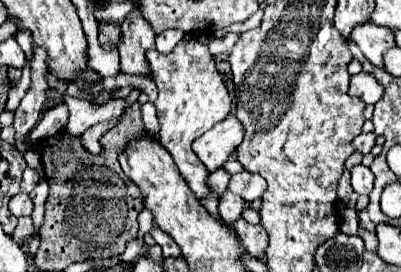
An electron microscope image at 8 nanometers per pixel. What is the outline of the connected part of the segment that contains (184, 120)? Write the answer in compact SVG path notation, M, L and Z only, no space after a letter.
M181 40L177 48L171 54L161 54L157 50L147 52L147 60L151 66L151 78L159 88L159 98L155 102L157 118L161 124L161 144L169 150L173 156L181 176L189 184L189 188L195 192L195 196L203 198L205 194L211 194L207 188L207 168L201 164L197 154L191 150L193 140L203 136L209 128L213 128L217 122L225 120L225 116L231 110L231 98L223 84L221 74L215 68L213 56L209 54L207 44L201 44L197 40Z

